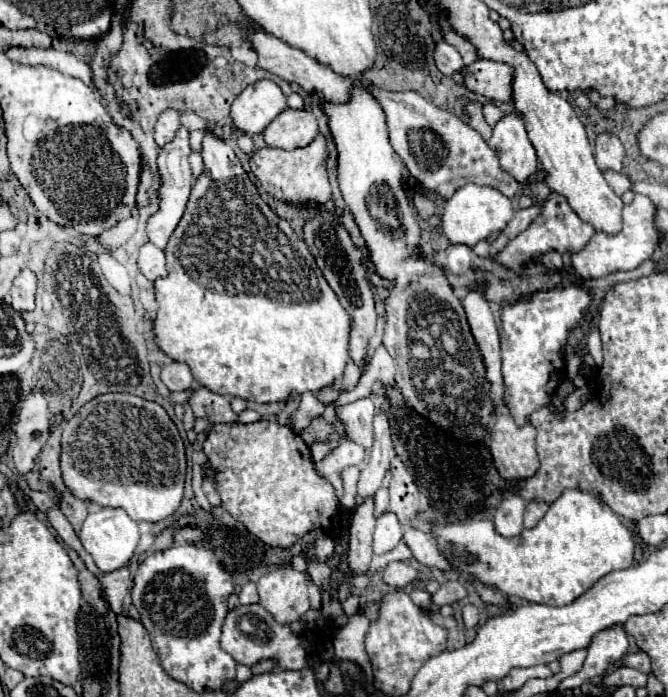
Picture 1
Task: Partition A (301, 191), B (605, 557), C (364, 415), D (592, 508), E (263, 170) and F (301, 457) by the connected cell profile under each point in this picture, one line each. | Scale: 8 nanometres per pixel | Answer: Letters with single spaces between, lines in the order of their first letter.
A E
B D
C
F

